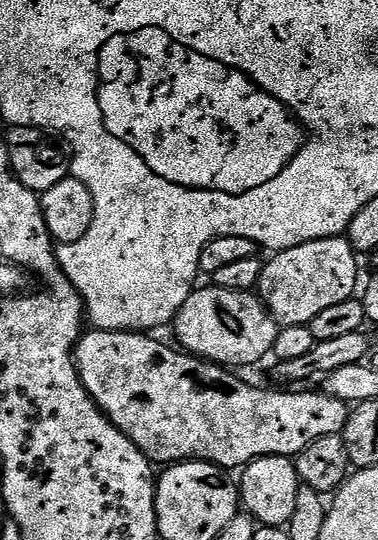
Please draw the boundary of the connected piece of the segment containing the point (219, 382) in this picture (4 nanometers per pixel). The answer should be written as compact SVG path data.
M94 328L88 329L80 337L78 344L75 345L75 366L79 369L79 379L85 384L85 388L91 394L91 398L99 405L99 409L111 419L114 426L121 433L126 434L131 439L133 445L138 446L139 451L146 458L151 459L152 463L174 464L184 460L206 460L224 468L232 468L231 466L242 468L247 463L252 462L253 459L264 458L265 456L281 456L282 458L294 459L305 448L309 448L309 444L313 444L313 440L321 440L321 436L333 436L334 434L343 433L347 423L349 406L348 403L341 401L341 399L335 399L324 392L317 392L317 394L282 394L279 390L258 390L257 387L250 386L247 382L242 382L235 375L238 373L217 366L213 362L197 358L195 355L188 354L174 345L171 346L158 342L155 336L147 332L96 330Z

